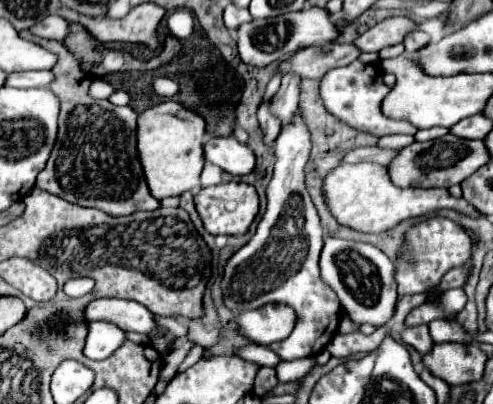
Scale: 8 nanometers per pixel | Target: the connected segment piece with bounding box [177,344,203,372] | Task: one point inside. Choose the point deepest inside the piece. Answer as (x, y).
(195, 354)

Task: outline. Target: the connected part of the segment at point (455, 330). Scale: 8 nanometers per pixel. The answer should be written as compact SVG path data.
M433 320L427 326L429 326L429 334L433 342L463 342L463 344L471 342L471 336L457 322Z

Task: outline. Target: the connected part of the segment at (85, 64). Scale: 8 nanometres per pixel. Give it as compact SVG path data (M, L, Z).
M79 24L69 26L69 34L63 40L63 46L81 62L83 72L89 76L105 76L121 70L145 70L145 64L133 58L129 52L105 50Z

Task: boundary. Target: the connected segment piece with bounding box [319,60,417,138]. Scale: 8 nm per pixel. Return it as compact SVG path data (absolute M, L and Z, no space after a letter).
M359 60L351 62L349 66L329 70L329 74L323 76L321 86L319 86L319 98L325 104L327 112L331 112L337 120L345 122L347 126L367 132L367 134L375 134L377 138L383 138L389 134L415 136L417 128L413 124L389 120L381 114L381 102L387 92L389 92L389 86L383 84L383 74L381 74L379 66L377 64L363 64Z

